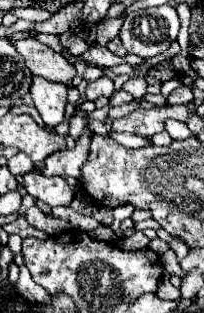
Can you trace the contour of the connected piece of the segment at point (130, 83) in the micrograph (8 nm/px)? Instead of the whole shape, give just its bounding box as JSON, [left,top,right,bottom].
[123,78,147,100]

